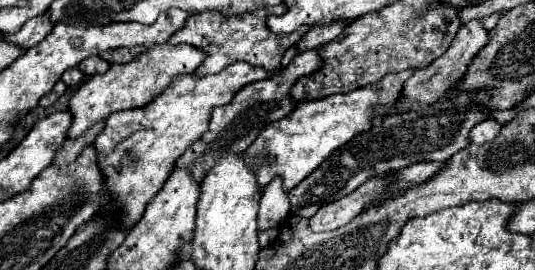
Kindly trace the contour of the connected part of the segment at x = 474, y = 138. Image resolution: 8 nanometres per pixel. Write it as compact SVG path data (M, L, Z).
M485 120L481 124L477 124L473 130L471 130L471 136L469 136L469 142L473 144L485 144L485 142L491 142L501 130L501 124L495 122L495 120Z

